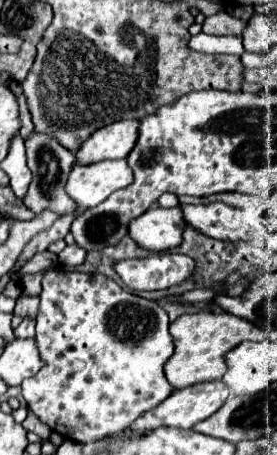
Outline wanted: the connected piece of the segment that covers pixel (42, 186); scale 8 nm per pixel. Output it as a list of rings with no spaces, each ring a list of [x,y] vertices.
[[[32,131],[32,135],[26,139],[26,157],[28,157],[28,167],[34,175],[34,181],[30,185],[30,197],[24,197],[24,203],[34,209],[34,213],[40,213],[42,209],[50,209],[56,213],[72,213],[76,209],[74,201],[66,197],[62,185],[66,183],[66,177],[74,165],[74,153],[70,153],[56,137],[50,137],[46,133]]]

